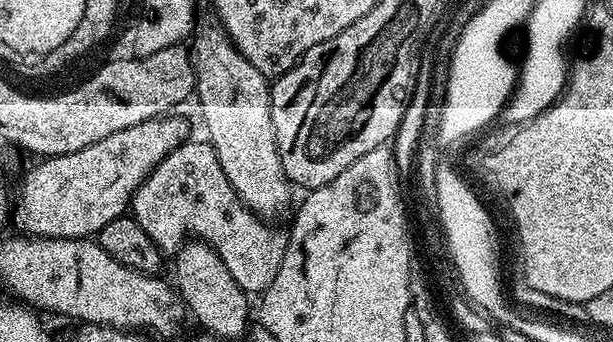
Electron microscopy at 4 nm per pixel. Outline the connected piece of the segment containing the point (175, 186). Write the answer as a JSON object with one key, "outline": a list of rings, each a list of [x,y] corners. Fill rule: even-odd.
{"outline":[[[188,139],[186,144],[177,146],[149,173],[147,181],[135,191],[131,199],[130,215],[134,216],[141,230],[145,230],[165,254],[177,253],[190,236],[210,244],[222,262],[225,262],[238,286],[248,294],[261,294],[273,282],[273,278],[277,278],[277,270],[281,270],[281,258],[287,249],[286,235],[270,228],[270,223],[264,222],[239,200],[211,144],[203,140],[202,144],[195,139]]]}

